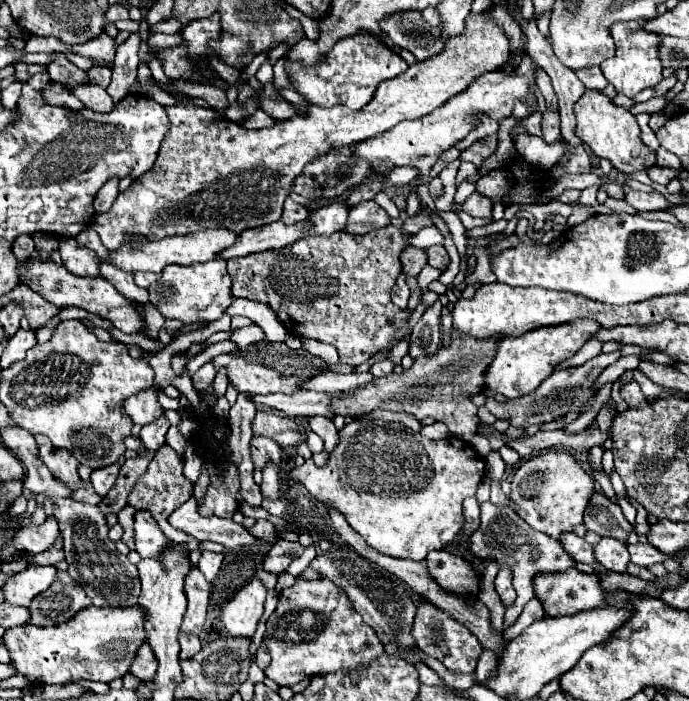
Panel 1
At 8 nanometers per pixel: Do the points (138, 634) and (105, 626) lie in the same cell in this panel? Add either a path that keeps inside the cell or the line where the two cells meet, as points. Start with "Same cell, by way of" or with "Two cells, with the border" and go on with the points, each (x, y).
Same cell, by way of (122, 634)

